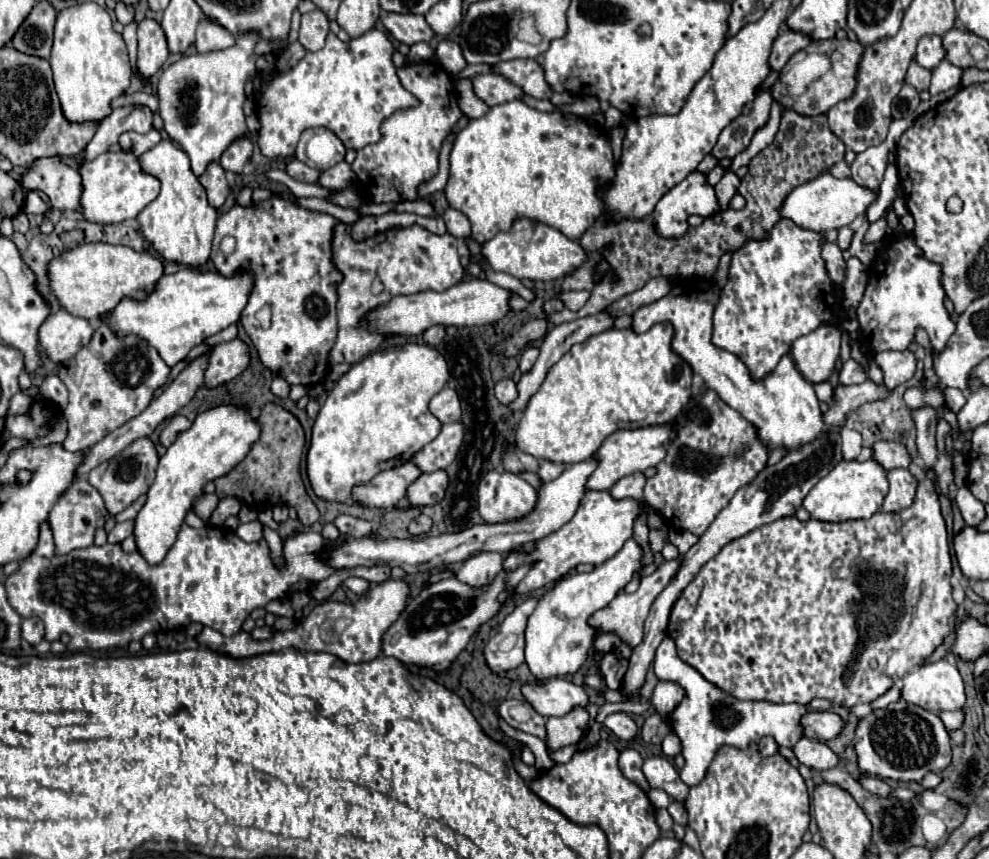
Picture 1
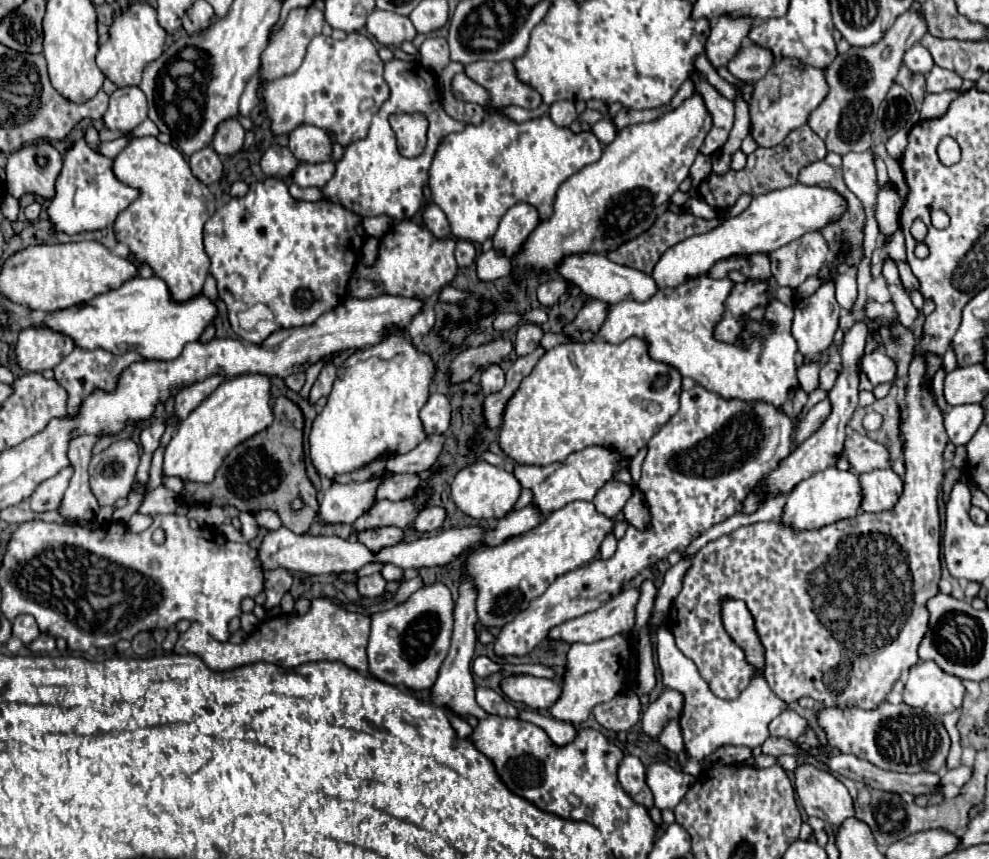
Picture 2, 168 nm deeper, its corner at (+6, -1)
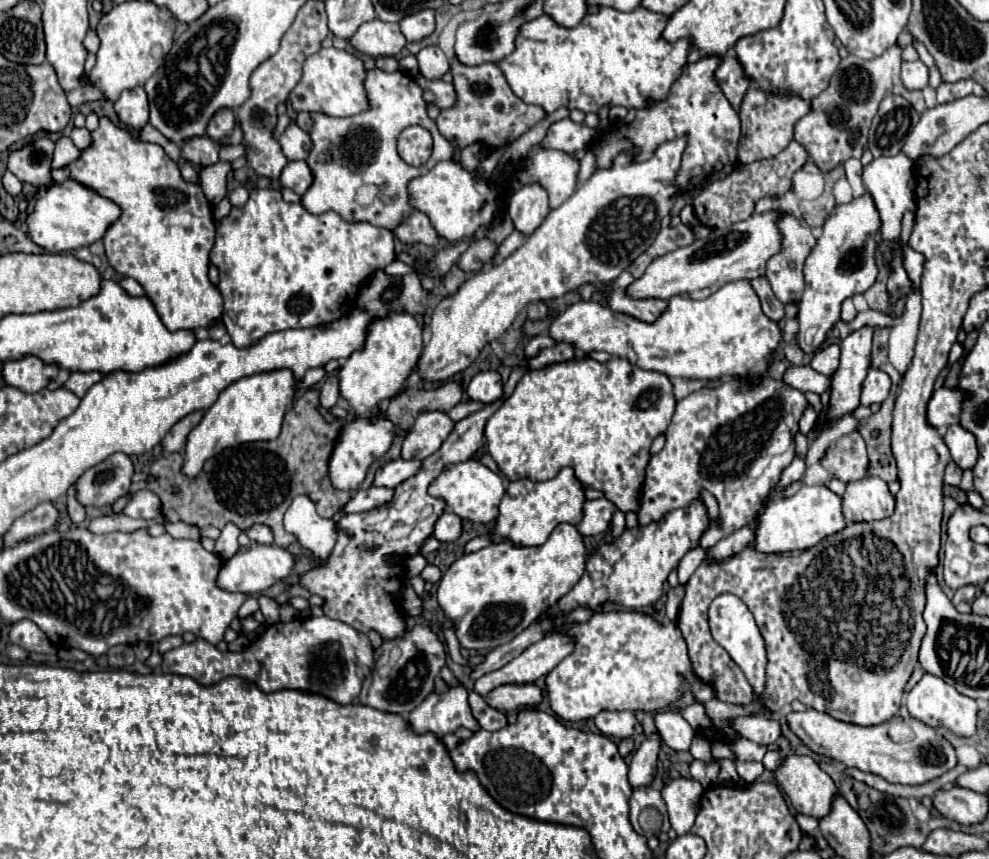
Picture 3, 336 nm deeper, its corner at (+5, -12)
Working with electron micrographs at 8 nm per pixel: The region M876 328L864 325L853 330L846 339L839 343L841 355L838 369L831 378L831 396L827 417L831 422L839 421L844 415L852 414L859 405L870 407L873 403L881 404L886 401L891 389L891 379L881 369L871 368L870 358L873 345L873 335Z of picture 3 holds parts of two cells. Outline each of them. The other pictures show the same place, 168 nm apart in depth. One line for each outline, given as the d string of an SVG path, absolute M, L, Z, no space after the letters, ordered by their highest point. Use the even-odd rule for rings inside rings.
M864 325L860 329L853 330L846 339L842 339L839 343L841 347L840 365L831 378L832 393L827 413L827 417L833 423L839 421L844 415L852 414L852 411L860 405L862 383L866 379L869 368L871 368L870 358L875 330L876 328L870 325Z
M869 368L866 379L862 383L860 405L870 407L873 403L881 404L890 394L891 381L881 369Z

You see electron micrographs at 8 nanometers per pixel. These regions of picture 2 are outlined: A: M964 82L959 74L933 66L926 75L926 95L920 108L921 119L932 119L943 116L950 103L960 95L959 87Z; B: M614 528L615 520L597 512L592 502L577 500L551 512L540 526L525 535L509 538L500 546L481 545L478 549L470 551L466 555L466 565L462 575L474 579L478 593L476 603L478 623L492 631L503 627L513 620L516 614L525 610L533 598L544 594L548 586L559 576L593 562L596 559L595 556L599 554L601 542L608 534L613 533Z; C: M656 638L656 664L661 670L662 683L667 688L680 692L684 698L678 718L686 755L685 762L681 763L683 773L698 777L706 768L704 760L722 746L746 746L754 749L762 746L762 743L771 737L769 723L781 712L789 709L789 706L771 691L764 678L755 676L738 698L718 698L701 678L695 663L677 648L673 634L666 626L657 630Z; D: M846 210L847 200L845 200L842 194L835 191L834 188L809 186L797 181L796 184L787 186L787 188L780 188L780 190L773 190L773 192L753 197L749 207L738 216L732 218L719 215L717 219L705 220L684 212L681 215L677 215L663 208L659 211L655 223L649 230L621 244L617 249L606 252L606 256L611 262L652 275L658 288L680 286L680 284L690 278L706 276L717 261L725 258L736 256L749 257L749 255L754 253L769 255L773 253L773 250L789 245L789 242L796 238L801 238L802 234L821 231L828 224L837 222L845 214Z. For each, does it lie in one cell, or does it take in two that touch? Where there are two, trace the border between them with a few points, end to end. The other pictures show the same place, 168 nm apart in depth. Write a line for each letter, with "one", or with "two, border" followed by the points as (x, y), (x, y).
A: two, border (957, 89), (946, 89), (939, 93), (927, 94)
B: one
C: one
D: two, border (723, 216), (721, 223), (715, 227), (686, 237), (669, 247), (657, 260), (652, 274)

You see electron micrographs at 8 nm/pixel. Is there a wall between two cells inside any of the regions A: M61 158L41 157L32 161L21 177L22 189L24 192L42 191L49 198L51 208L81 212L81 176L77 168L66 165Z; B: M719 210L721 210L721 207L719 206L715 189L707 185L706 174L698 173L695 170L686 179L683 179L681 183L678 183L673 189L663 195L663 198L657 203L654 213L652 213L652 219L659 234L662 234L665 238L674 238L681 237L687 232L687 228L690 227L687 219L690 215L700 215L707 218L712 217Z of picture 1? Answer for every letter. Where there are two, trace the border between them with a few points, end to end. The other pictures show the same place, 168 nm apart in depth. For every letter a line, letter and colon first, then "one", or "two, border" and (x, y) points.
A: one
B: one

